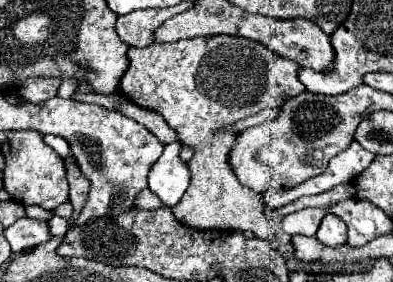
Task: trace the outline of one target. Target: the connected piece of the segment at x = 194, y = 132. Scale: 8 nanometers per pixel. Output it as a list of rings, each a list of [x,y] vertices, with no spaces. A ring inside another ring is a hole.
[[[226,35],[130,47],[128,59],[130,67],[120,81],[120,91],[132,103],[158,111],[176,131],[178,141],[194,149],[188,161],[190,187],[172,207],[176,221],[192,229],[252,231],[260,239],[274,239],[264,217],[262,195],[240,185],[232,173],[228,153],[236,133],[226,131],[226,127],[304,93],[306,87],[298,79],[300,65],[268,51],[264,43]]]

